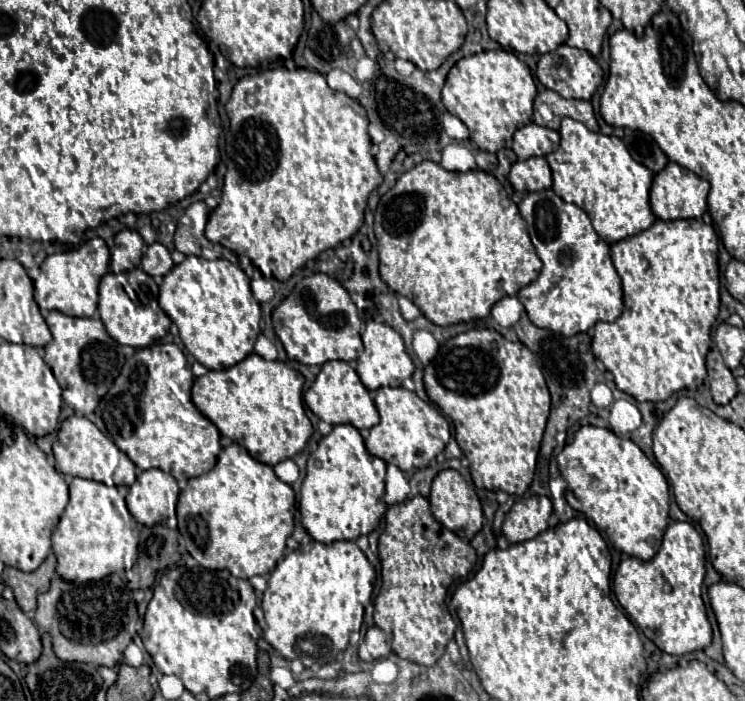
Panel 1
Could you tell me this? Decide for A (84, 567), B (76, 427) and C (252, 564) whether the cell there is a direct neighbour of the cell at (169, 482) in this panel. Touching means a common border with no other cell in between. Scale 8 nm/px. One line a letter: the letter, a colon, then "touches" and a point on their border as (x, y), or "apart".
A: touches (128, 509)
B: touches (134, 480)
C: touches (178, 494)

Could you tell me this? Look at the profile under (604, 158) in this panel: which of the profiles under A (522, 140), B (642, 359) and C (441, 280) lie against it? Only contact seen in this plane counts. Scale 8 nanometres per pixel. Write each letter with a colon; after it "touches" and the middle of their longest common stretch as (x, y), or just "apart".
A: touches (557, 147)
B: touches (634, 234)
C: apart

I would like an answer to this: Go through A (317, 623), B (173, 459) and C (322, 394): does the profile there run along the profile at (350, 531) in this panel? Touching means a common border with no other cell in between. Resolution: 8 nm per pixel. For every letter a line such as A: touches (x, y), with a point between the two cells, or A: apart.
A: touches (333, 541)
B: apart
C: touches (347, 423)

